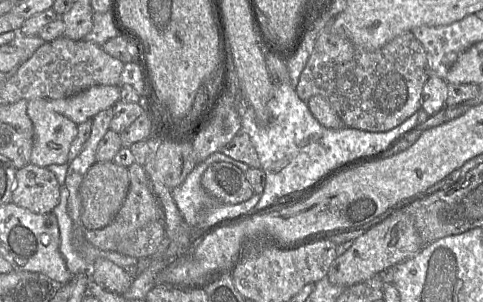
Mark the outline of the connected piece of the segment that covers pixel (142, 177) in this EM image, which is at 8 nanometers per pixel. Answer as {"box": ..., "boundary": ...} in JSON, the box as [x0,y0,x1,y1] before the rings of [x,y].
{"box":[84,163,162,251],"boundary":[[[133,163],[128,167],[129,190],[126,199],[113,221],[98,230],[85,230],[84,237],[92,246],[102,251],[116,251],[118,244],[133,236],[140,228],[150,222],[162,220],[162,210],[148,185],[148,177],[143,166]]]}

